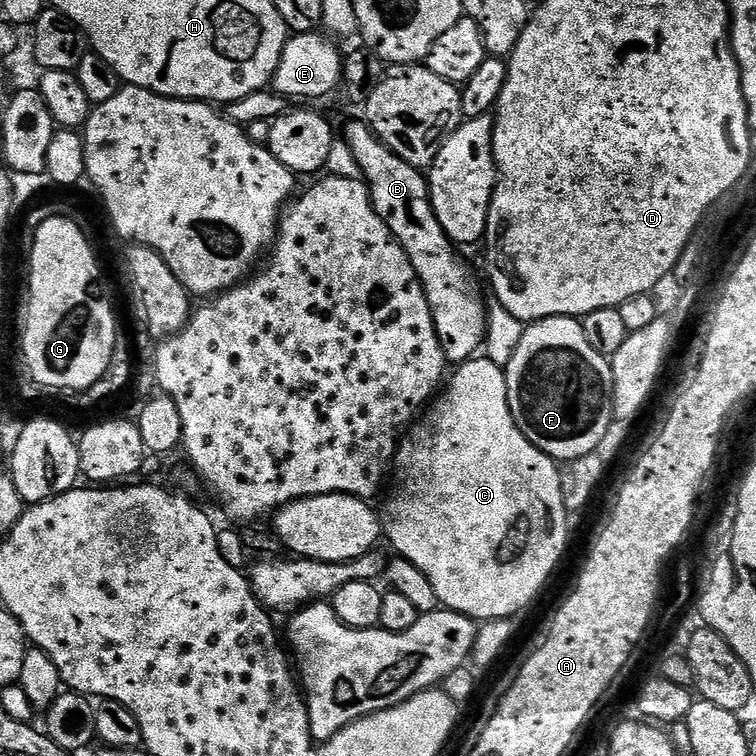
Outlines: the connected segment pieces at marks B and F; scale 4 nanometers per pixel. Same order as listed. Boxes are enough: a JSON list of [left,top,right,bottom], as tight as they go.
[[342,119,488,366],[504,316,613,462]]

